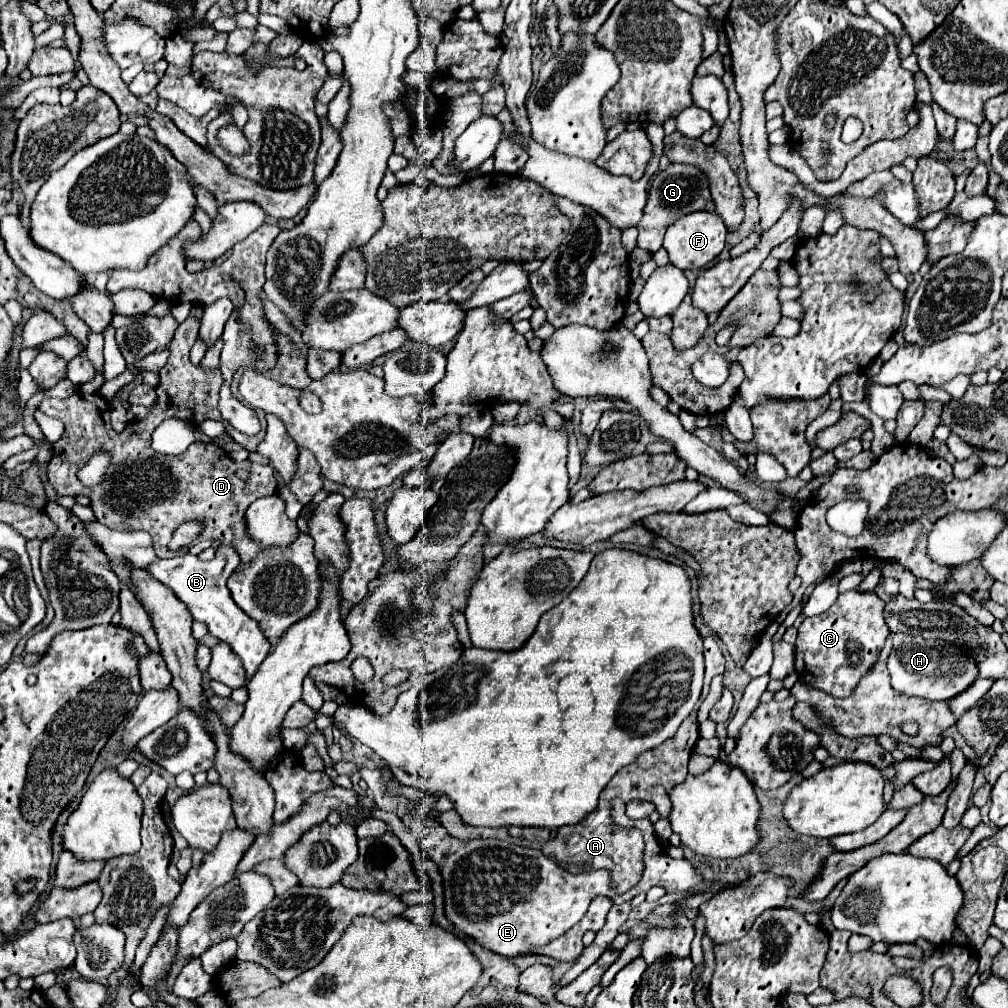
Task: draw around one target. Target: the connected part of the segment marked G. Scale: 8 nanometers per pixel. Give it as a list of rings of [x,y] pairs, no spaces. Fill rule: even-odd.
[[[671,163],[665,171],[657,173],[655,179],[651,181],[645,215],[643,215],[641,223],[637,225],[637,229],[639,229],[639,239],[637,239],[639,249],[645,249],[645,251],[649,251],[649,253],[655,253],[657,249],[661,249],[665,229],[667,229],[673,221],[677,221],[679,217],[683,217],[683,215],[687,215],[687,213],[693,213],[693,211],[715,211],[713,199],[711,199],[711,195],[709,195],[707,179],[705,179],[705,175],[703,175],[697,167],[693,167],[693,165]]]

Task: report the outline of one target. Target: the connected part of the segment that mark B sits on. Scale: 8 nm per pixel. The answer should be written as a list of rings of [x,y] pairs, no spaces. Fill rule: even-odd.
[[[219,545],[215,551],[215,557],[211,561],[201,561],[195,555],[179,555],[173,559],[157,559],[149,565],[149,573],[167,585],[191,611],[195,621],[203,621],[209,627],[209,633],[217,639],[225,641],[233,653],[241,659],[243,669],[247,673],[247,681],[253,677],[253,673],[259,669],[261,661],[271,651],[269,639],[261,633],[259,625],[247,617],[237,605],[231,601],[231,593],[227,589],[227,579],[231,573],[241,565],[241,559],[235,553],[235,547],[231,545]]]

